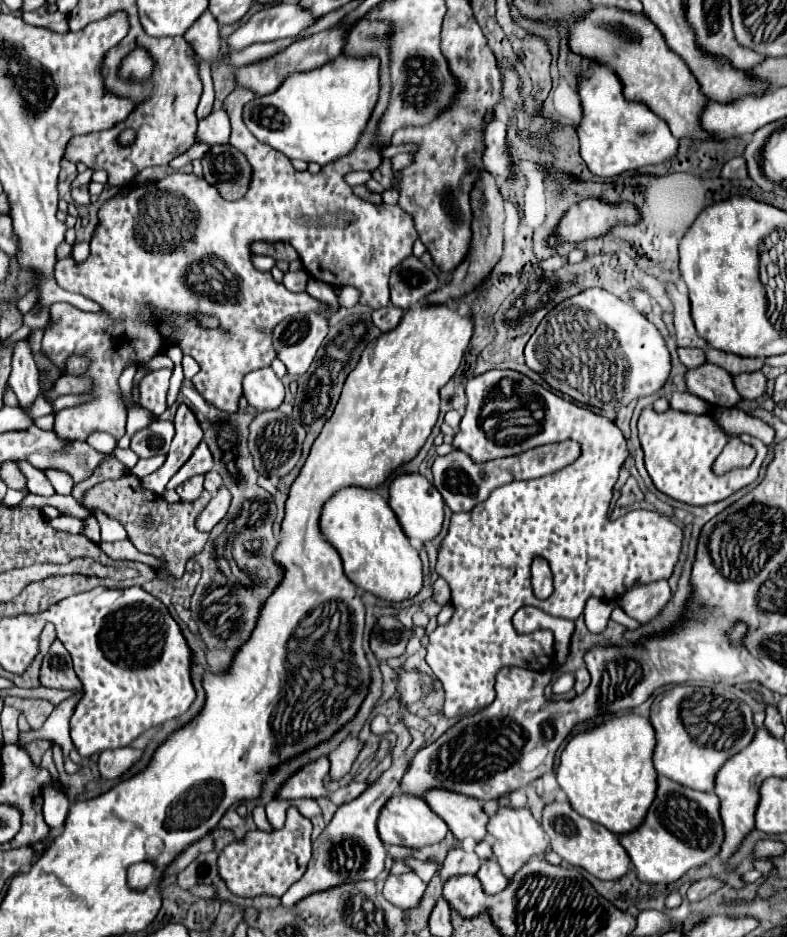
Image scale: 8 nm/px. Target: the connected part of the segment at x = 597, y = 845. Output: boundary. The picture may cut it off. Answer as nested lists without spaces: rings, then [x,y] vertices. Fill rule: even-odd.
[[[567,800],[563,802],[549,802],[543,808],[541,826],[551,840],[551,850],[557,852],[565,862],[573,866],[581,866],[589,874],[597,876],[599,880],[617,880],[629,870],[629,856],[621,848],[617,836],[609,832],[605,826],[595,824],[583,816],[579,816]]]

